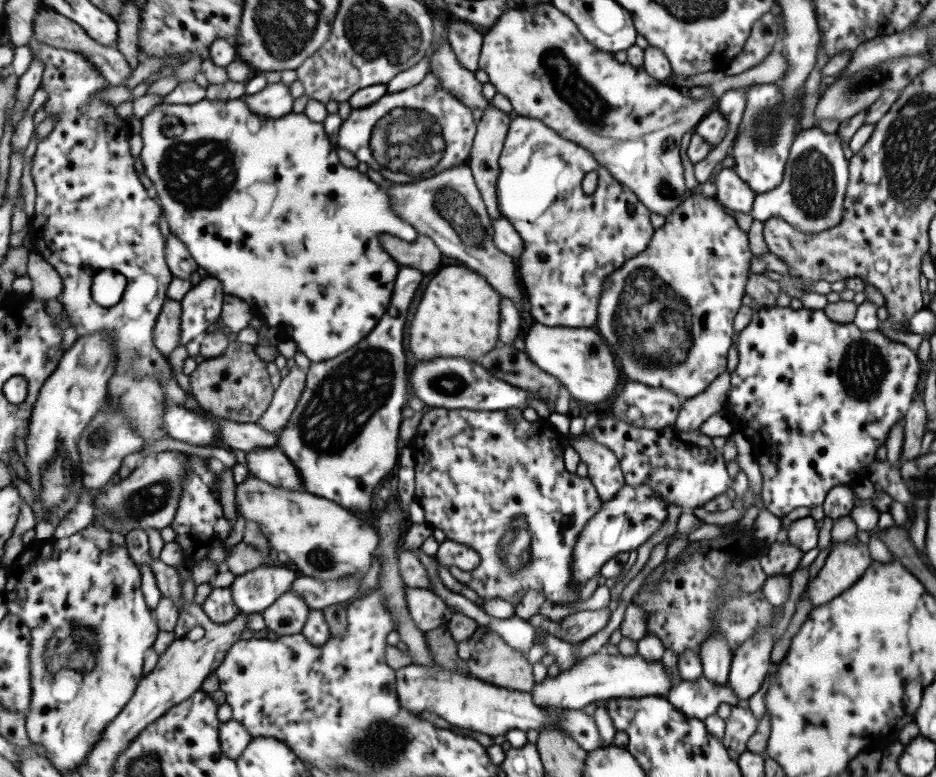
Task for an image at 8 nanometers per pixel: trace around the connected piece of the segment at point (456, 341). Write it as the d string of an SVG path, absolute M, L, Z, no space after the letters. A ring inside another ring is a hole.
M461 266L441 268L423 290L419 306L407 328L407 344L417 361L435 358L475 360L497 342L499 298L475 272Z

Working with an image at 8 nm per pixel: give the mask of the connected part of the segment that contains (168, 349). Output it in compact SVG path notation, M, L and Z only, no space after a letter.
M168 299L163 306L162 315L159 316L158 324L155 325L154 342L157 349L165 356L168 356L179 346L181 341L182 327L181 318L183 308L180 302Z

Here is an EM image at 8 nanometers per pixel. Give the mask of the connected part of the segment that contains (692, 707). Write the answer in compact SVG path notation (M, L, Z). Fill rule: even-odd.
M702 674L695 680L682 680L673 684L665 699L685 716L702 721L715 713L721 702L731 707L740 705L736 694L726 682L717 684L707 680Z

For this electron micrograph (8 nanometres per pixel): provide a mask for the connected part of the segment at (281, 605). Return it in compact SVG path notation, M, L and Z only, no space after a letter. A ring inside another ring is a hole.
M290 589L261 614L267 628L280 636L302 633L311 611L308 602Z

